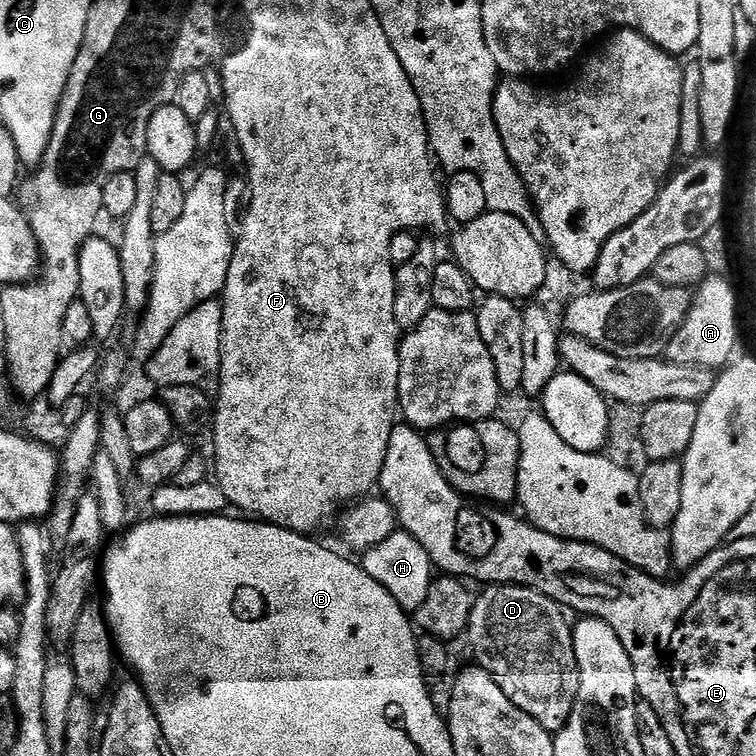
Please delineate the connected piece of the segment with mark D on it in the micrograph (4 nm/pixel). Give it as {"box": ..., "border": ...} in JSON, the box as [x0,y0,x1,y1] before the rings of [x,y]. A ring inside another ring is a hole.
{"box":[466,584,580,734],"border":[[[494,584],[483,589],[485,592],[475,597],[466,640],[476,651],[479,667],[488,669],[491,676],[506,690],[506,694],[524,712],[528,712],[553,734],[563,728],[572,713],[572,703],[576,701],[580,685],[580,667],[576,661],[573,625],[568,624],[564,612],[555,604],[549,593],[526,584]]]}

